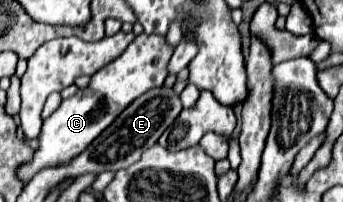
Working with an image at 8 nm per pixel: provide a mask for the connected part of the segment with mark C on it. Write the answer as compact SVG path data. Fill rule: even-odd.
M147 33L137 35L121 57L117 57L113 63L105 65L97 75L93 75L85 89L79 89L73 97L65 99L59 105L59 109L43 123L43 131L39 137L39 151L35 151L33 163L27 163L19 169L21 179L29 183L29 179L39 169L67 163L81 151L85 151L87 145L95 137L99 137L99 133L103 133L125 107L129 107L145 91L163 85L173 51L175 49L167 45L165 37L161 35L147 35Z

